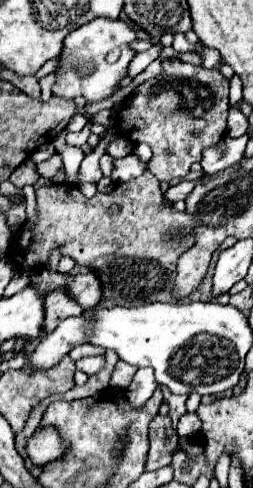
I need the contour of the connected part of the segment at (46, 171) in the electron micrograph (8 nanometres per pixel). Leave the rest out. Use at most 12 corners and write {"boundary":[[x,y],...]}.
{"boundary":[[54,153],[38,165],[40,177],[54,177],[64,165],[62,157]]}

